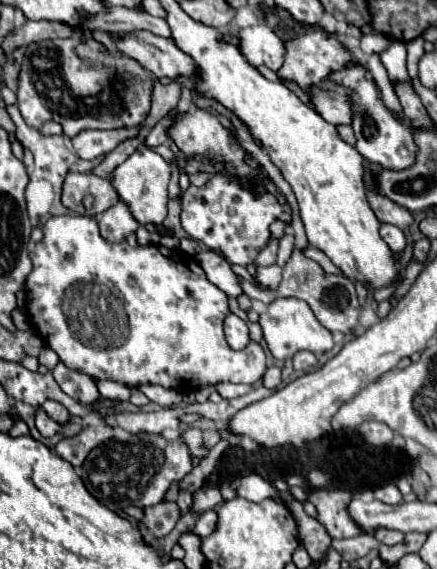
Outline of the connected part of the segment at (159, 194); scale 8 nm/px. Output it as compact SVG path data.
M140 147L132 153L122 165L112 173L112 183L118 195L128 203L132 215L146 225L160 225L166 219L166 203L168 203L168 181L170 181L170 165L152 149Z

